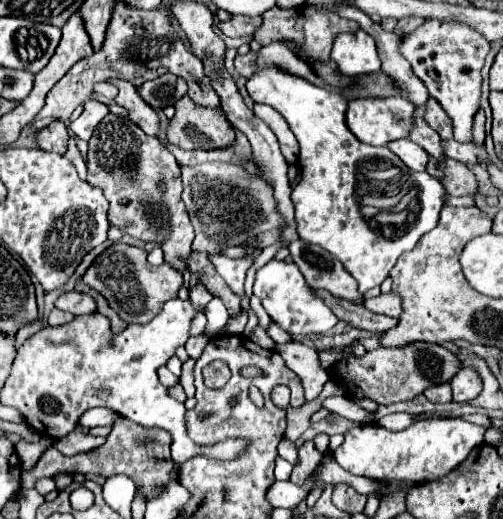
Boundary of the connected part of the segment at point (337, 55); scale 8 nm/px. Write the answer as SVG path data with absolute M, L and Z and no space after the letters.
M364 30L340 34L332 46L332 60L346 76L362 76L368 72L380 72L382 68L376 42Z

